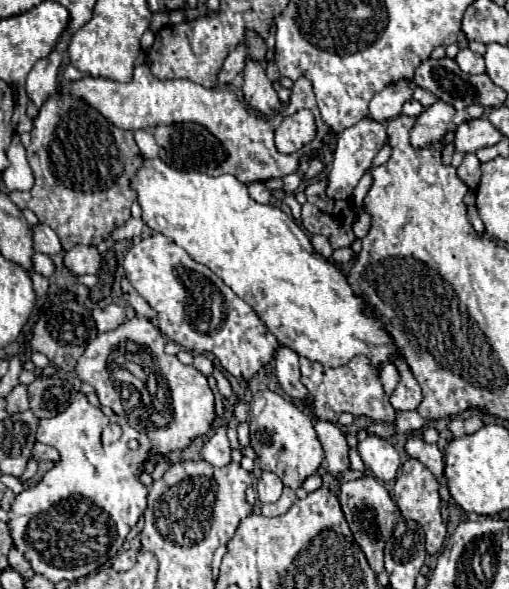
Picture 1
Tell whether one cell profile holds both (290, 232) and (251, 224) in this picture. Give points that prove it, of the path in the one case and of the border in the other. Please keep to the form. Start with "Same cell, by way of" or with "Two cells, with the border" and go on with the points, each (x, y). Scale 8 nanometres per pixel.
Same cell, by way of (272, 220)

